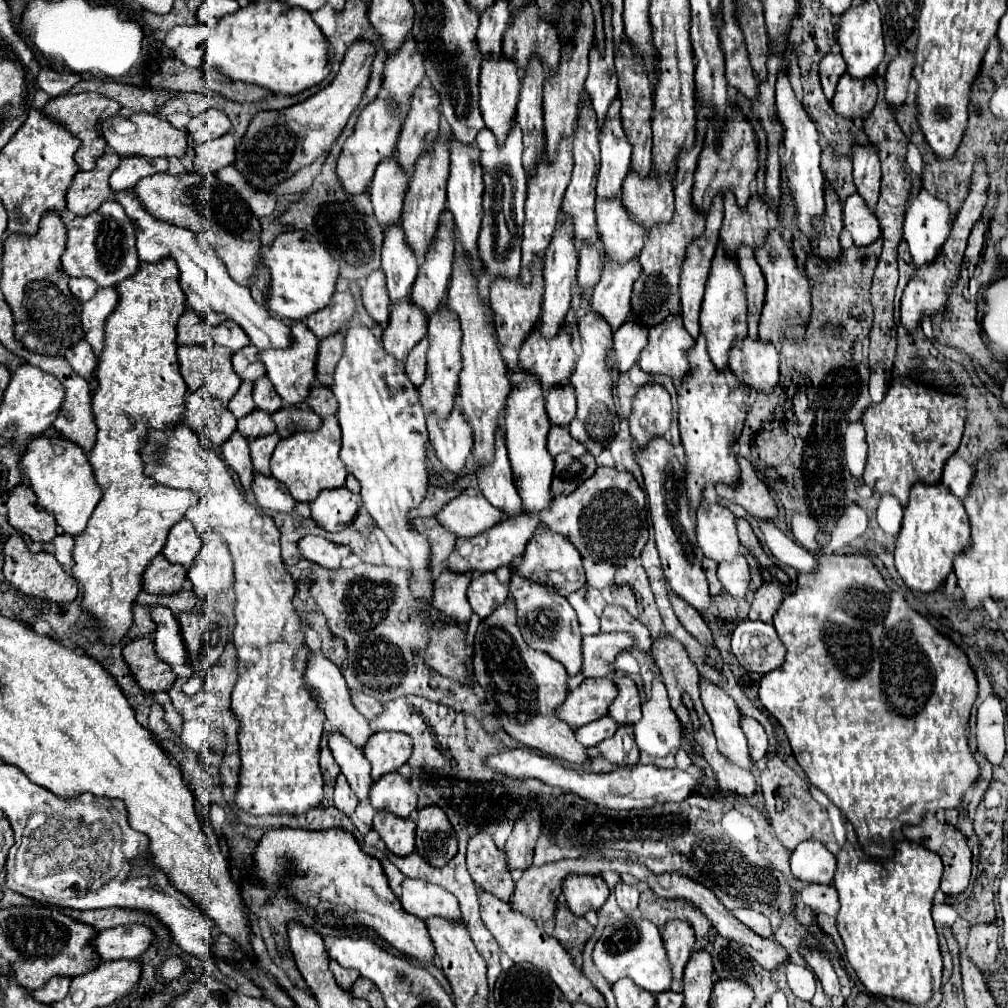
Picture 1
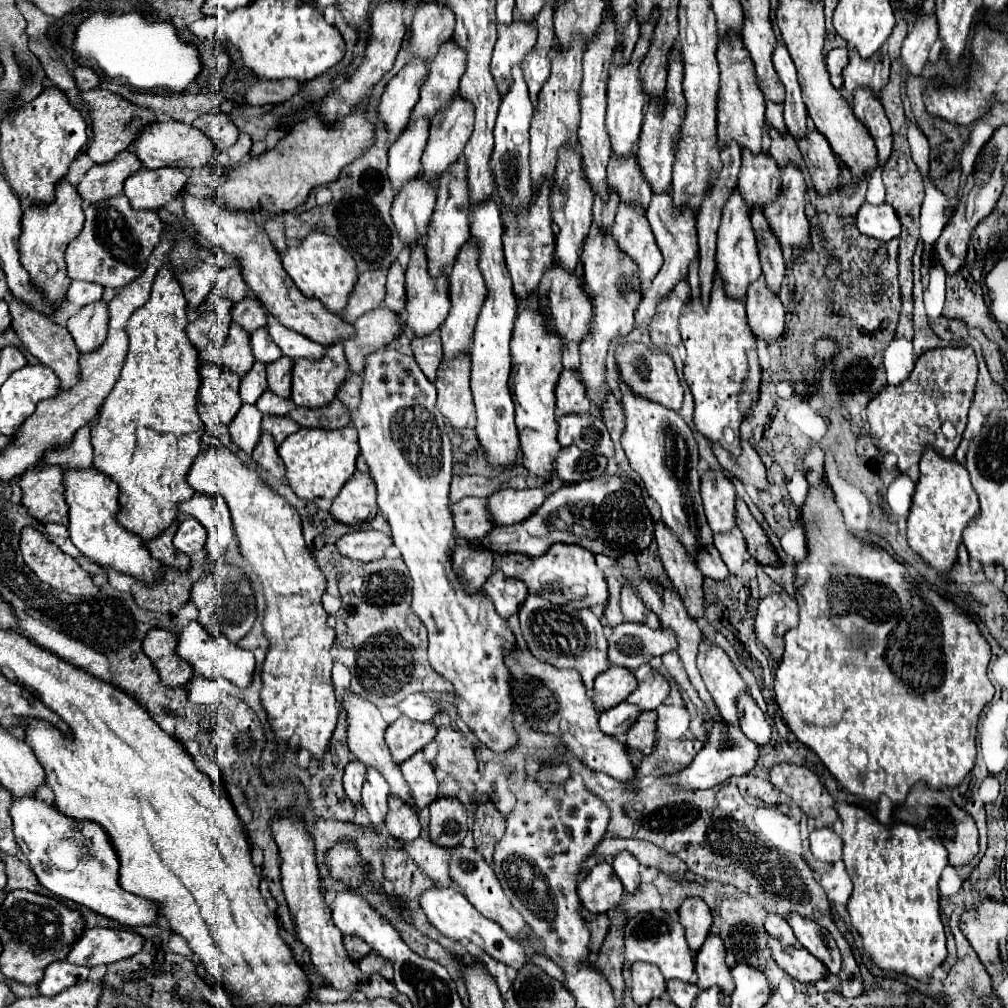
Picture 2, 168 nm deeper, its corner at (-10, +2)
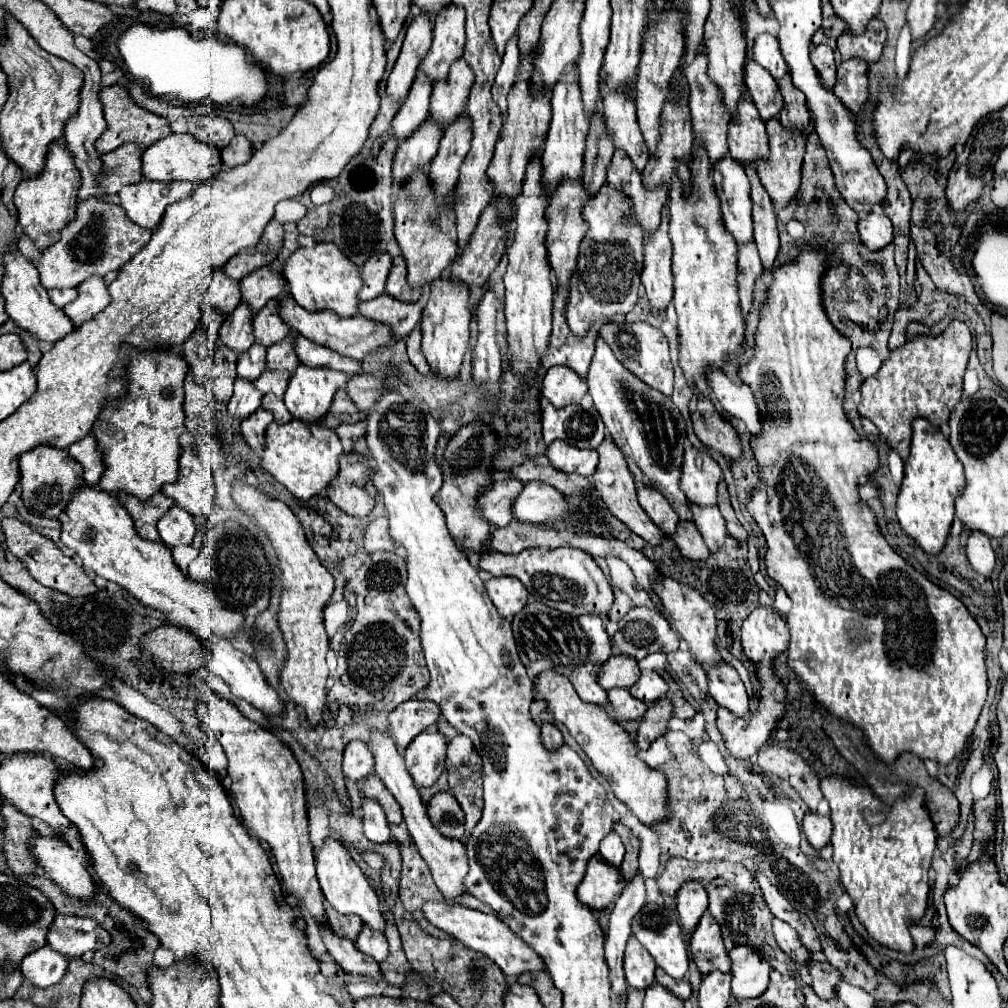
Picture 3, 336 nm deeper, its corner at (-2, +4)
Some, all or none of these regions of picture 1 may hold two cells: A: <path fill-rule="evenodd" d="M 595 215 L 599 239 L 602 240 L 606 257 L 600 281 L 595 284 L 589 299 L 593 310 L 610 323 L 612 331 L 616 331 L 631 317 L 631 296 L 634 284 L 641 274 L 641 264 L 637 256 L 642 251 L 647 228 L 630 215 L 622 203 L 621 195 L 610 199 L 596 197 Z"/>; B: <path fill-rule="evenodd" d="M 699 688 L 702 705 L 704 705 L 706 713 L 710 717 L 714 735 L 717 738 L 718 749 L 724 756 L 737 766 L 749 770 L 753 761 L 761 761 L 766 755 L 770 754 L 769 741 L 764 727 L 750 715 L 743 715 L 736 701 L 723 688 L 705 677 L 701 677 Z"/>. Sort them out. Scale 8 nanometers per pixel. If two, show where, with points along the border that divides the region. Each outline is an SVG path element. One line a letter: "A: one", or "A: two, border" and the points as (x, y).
A: two, border (606, 257), (619, 263), (623, 263), (630, 258), (636, 258)
B: two, border (742, 714), (739, 724), (745, 736), (747, 752), (752, 761)

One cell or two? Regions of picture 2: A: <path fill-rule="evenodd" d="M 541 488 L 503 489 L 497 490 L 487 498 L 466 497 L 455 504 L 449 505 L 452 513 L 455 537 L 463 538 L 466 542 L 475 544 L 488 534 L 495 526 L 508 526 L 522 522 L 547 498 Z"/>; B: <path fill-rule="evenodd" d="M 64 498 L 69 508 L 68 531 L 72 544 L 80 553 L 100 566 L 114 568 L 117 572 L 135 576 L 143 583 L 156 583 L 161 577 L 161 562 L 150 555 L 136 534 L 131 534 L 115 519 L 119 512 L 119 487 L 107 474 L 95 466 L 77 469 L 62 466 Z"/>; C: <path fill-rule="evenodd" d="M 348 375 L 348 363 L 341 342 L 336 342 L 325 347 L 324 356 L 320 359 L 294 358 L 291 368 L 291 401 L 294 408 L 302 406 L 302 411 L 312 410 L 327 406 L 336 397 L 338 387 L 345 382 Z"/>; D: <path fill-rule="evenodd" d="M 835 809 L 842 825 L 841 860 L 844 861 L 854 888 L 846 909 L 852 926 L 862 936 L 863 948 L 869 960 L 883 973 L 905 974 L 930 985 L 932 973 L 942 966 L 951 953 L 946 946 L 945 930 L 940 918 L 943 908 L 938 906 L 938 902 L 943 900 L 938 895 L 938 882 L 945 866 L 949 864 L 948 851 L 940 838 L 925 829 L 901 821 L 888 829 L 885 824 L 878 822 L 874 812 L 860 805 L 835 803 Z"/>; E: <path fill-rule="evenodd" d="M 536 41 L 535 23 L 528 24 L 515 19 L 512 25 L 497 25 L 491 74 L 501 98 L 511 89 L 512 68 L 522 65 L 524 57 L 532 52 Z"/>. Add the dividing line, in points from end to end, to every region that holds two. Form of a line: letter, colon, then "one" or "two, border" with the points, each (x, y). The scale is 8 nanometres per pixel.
A: two, border (486, 498), (485, 507), (493, 526)
B: one
C: one
D: one
E: one

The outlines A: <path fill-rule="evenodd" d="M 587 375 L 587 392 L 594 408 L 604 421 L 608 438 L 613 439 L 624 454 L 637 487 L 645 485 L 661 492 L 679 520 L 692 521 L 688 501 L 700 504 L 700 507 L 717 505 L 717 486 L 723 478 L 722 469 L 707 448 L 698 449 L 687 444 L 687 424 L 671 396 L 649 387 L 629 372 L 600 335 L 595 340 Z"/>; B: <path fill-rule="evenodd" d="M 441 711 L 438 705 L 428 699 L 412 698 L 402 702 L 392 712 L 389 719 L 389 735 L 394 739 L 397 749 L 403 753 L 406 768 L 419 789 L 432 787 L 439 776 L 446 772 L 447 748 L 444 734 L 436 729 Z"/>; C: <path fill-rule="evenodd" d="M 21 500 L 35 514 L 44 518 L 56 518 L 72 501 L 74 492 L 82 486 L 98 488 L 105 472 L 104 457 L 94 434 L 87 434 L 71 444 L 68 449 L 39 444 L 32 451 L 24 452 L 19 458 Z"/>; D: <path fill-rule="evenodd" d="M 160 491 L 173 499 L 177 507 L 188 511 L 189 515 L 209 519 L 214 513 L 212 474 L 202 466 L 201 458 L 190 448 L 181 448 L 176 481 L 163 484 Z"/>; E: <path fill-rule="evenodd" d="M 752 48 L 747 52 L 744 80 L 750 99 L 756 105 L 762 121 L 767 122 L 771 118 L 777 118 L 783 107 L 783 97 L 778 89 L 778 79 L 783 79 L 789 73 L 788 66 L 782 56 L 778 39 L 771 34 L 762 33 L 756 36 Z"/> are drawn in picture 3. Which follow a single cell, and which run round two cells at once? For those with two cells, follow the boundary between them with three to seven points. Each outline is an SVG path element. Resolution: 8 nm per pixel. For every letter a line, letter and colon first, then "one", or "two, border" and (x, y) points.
A: two, border (686, 443), (683, 450), (678, 484), (679, 489), (689, 500)
B: two, border (435, 728), (424, 730), (416, 735), (402, 751)
C: two, border (68, 449), (67, 453), (83, 469), (82, 479), (84, 485)
D: one
E: two, border (748, 59), (752, 59), (761, 65), (776, 81)

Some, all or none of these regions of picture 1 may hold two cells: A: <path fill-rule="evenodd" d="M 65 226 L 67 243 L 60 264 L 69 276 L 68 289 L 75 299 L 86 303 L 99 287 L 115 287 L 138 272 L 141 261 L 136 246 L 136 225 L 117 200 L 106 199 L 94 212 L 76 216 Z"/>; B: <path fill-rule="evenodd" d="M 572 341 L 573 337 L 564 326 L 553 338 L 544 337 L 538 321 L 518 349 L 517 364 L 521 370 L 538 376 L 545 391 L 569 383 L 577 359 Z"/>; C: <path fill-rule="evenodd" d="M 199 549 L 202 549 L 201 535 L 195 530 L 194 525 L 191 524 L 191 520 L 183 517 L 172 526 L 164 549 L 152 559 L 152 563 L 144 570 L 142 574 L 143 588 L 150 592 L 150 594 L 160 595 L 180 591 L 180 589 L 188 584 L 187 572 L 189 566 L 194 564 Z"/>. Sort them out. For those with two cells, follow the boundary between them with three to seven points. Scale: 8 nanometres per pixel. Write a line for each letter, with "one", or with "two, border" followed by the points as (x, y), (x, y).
A: two, border (69, 277), (87, 276), (98, 287)
B: one
C: two, border (161, 553), (169, 561), (180, 563), (187, 569)

